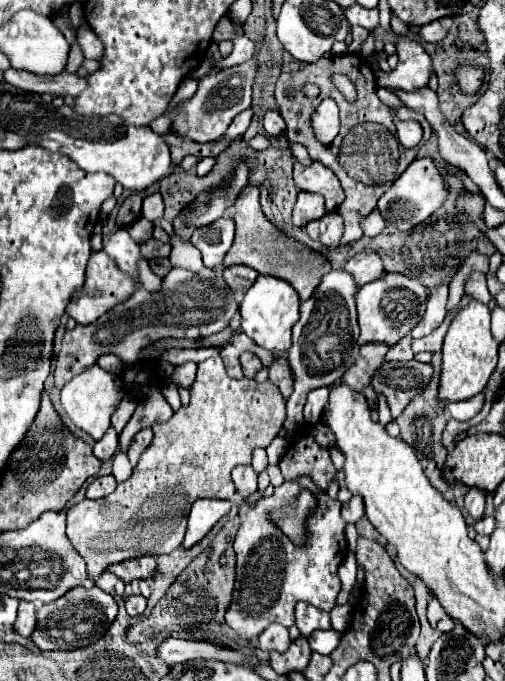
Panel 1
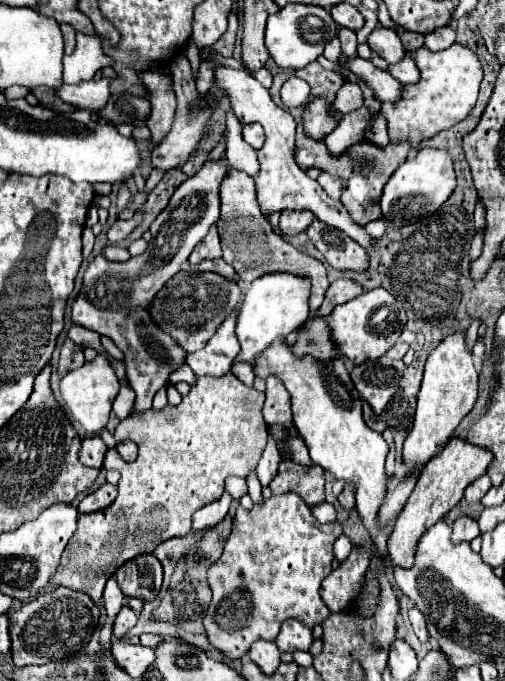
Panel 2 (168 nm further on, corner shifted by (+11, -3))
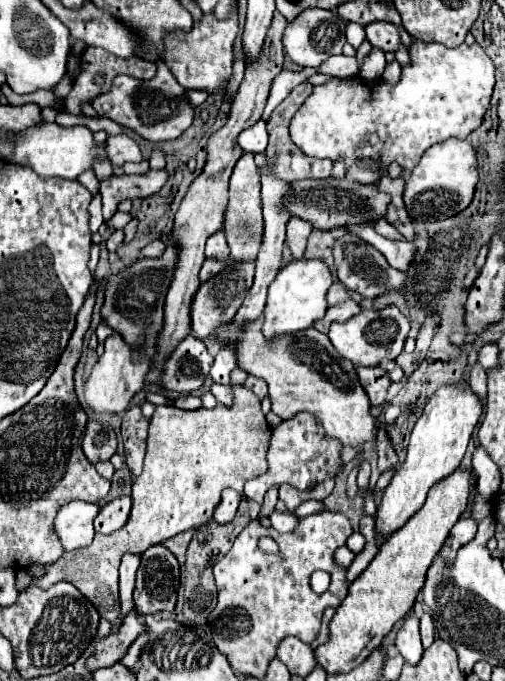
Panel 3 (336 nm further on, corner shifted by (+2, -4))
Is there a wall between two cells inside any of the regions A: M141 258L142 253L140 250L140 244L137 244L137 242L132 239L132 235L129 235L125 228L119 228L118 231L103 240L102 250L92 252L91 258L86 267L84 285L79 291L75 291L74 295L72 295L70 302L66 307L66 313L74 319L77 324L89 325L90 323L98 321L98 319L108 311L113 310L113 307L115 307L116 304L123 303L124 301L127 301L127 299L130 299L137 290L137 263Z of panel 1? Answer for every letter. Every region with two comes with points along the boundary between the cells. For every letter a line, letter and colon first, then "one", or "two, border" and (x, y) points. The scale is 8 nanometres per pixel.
A: two, border (102, 250), (120, 268), (137, 279)

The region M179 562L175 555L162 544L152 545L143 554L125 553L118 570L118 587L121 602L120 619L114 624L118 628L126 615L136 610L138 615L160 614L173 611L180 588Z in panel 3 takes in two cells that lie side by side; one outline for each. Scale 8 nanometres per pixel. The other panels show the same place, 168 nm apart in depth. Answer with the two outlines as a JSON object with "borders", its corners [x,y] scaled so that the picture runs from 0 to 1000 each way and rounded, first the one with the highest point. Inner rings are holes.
{"borders":[[[[321,799],[301,800],[285,809],[269,838],[269,859],[261,874],[265,894],[273,903],[317,902],[317,899],[347,894],[356,863],[354,834],[354,825],[350,825],[347,815]]],[[[248,812],[240,819],[234,837],[234,862],[240,884],[238,909],[226,916],[234,922],[250,903],[265,894],[263,866],[269,859],[269,838],[275,834],[281,814]]]]}

